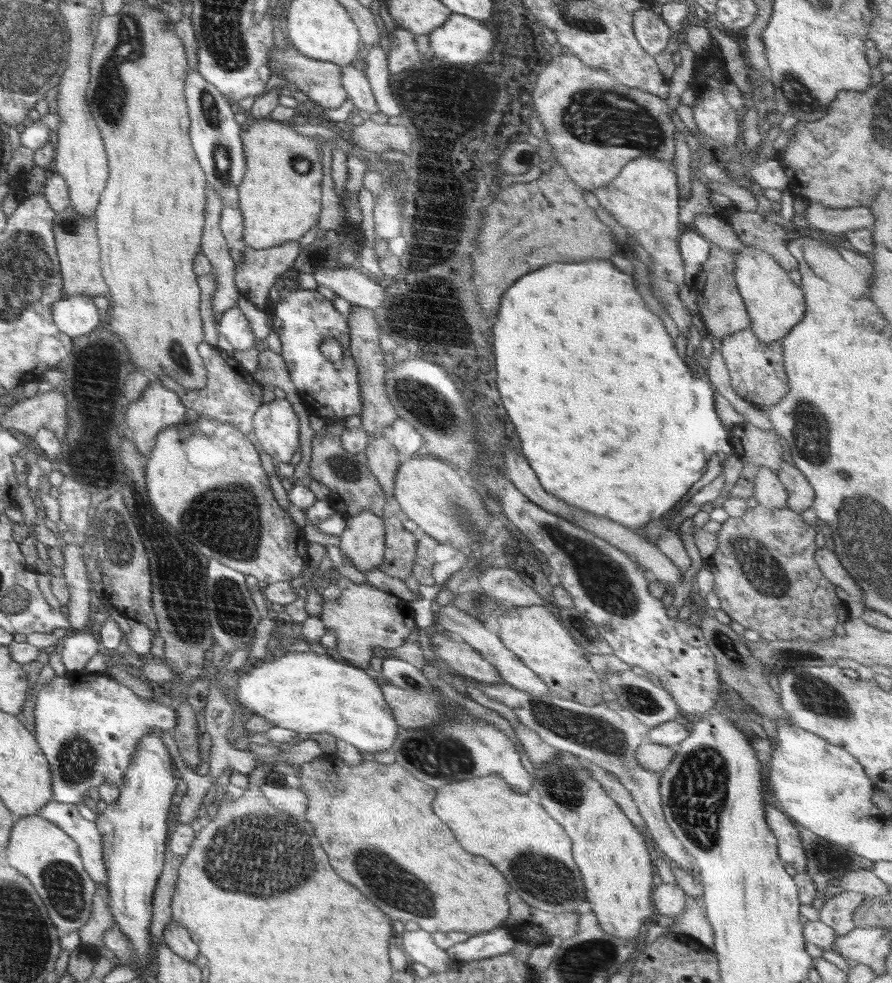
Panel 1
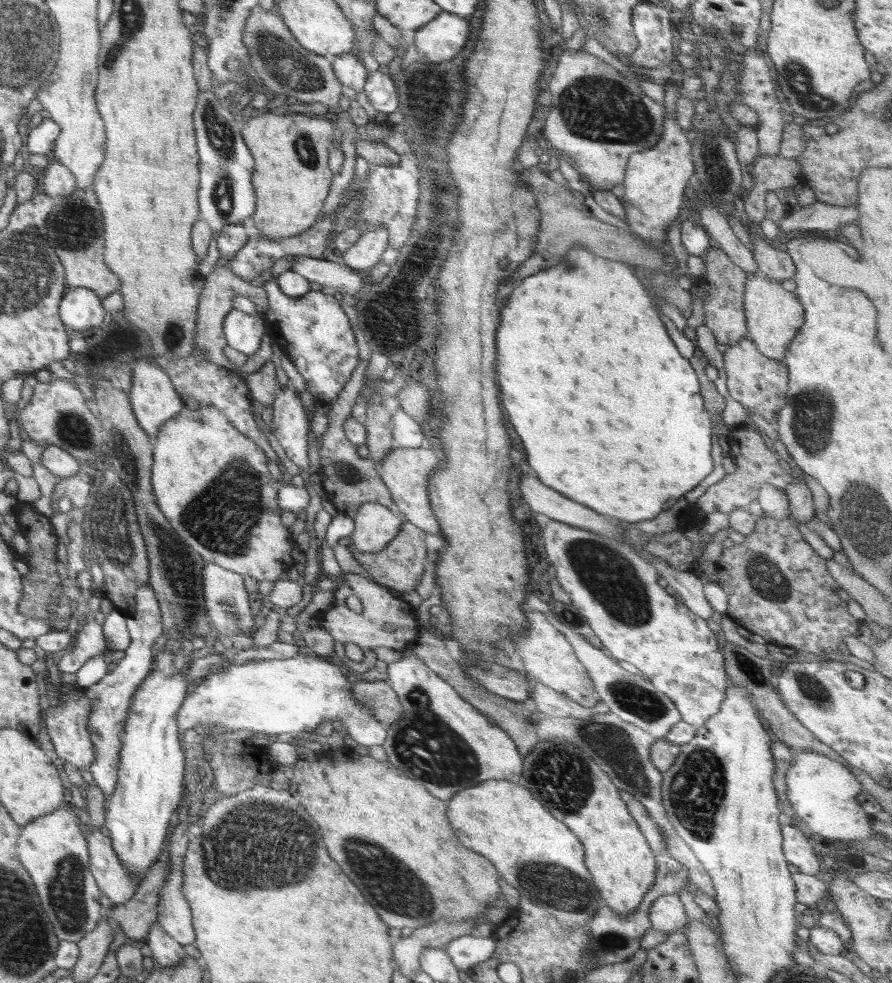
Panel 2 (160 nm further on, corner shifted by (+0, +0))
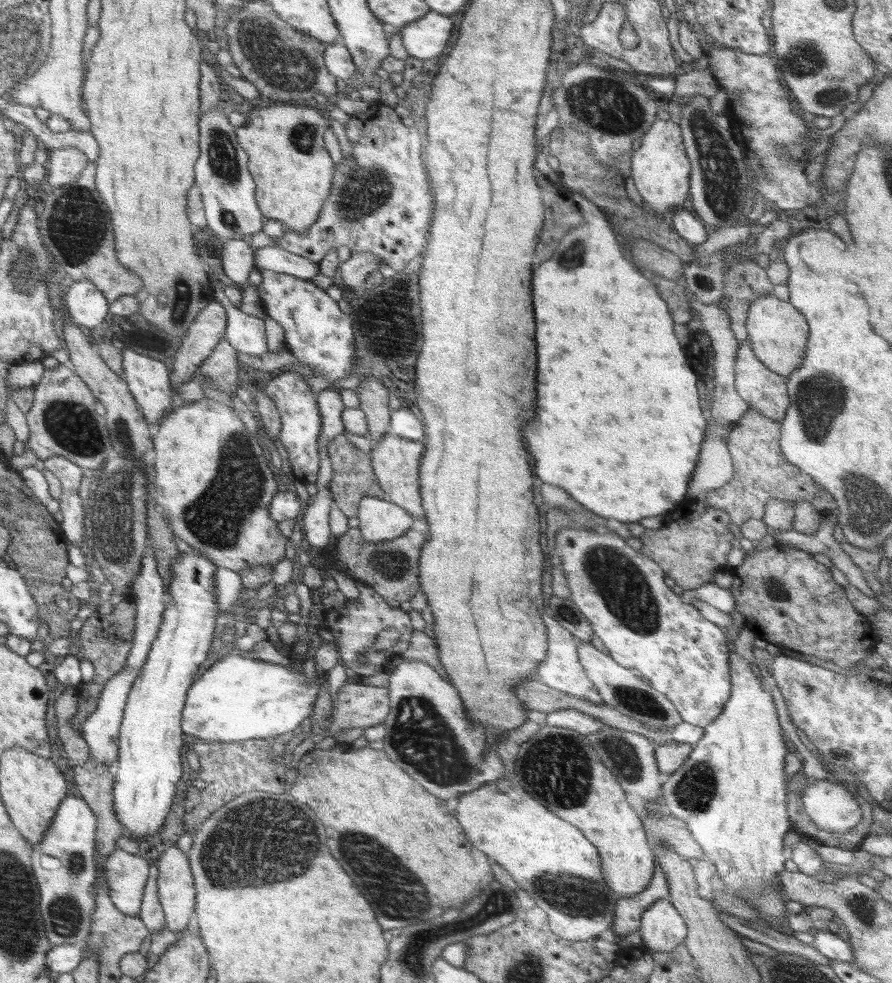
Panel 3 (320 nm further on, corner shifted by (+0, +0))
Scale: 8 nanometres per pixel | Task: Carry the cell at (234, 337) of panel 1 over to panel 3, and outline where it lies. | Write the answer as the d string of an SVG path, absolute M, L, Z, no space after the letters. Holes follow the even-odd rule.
M216 285L213 288L213 293L214 300L226 310L227 330L225 337L229 343L237 351L250 354L250 356L260 356L268 352L264 320L241 312L223 294L222 285Z

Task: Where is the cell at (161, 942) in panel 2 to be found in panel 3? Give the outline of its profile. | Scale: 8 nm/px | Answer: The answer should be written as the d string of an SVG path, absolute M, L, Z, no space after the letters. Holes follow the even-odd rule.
M156 863L151 866L151 877L148 878L147 888L144 893L144 900L139 916L146 928L152 933L165 928L165 914L161 907L157 893L157 877L159 870Z

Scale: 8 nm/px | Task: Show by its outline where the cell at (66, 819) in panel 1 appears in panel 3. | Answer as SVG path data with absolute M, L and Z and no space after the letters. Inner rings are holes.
M120 848L106 859L104 875L111 882L111 897L124 914L137 916L142 909L142 890L151 876L144 856L128 854Z

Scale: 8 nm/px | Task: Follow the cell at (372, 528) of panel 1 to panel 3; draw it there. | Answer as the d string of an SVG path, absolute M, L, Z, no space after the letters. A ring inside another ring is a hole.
M364 497L359 502L357 518L362 536L371 543L398 538L406 534L414 522L405 508L376 497Z

